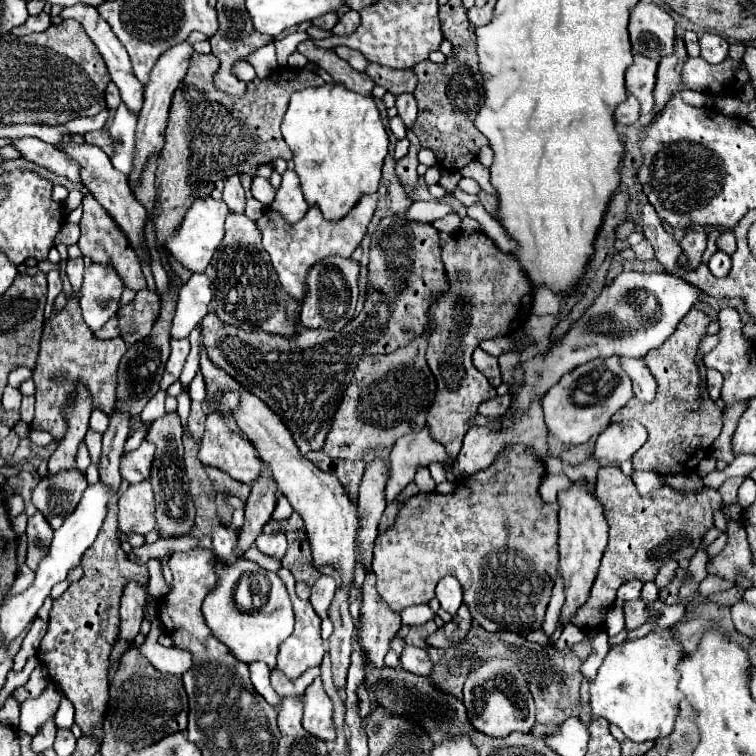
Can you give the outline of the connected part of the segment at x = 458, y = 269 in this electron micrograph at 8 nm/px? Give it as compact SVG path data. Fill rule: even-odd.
M483 232L457 234L443 248L443 264L449 276L449 296L439 296L431 310L431 334L427 364L437 380L437 396L427 414L433 438L445 446L447 454L457 456L459 442L467 432L475 404L493 398L497 392L489 380L471 364L471 354L481 340L513 334L531 316L533 288L523 272L519 256L501 252Z

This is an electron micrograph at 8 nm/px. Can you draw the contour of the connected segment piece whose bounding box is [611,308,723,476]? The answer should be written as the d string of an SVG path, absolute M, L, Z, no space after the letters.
M691 308L689 316L677 324L677 330L659 348L647 352L647 356L643 358L657 382L655 398L651 402L641 402L633 396L611 418L613 424L623 420L637 420L649 432L647 442L635 452L631 460L635 470L653 470L661 476L693 472L699 466L699 462L705 456L709 456L711 444L723 428L721 412L707 398L707 394L703 394L703 412L695 412L697 406L693 406L697 404L699 396L699 370L695 366L695 354L709 324L711 318L705 312L701 312L699 308Z

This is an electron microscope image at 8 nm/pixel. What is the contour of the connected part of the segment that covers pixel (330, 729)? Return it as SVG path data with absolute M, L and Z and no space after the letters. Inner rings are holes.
M315 678L313 684L303 694L305 714L303 714L303 728L321 740L335 738L335 724L333 724L333 704L327 696L321 678Z

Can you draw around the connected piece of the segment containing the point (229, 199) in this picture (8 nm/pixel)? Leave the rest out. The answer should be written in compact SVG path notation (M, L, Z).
M237 174L225 180L223 202L229 206L231 212L243 212L243 206L245 206L245 190L243 190L241 180L239 180Z

